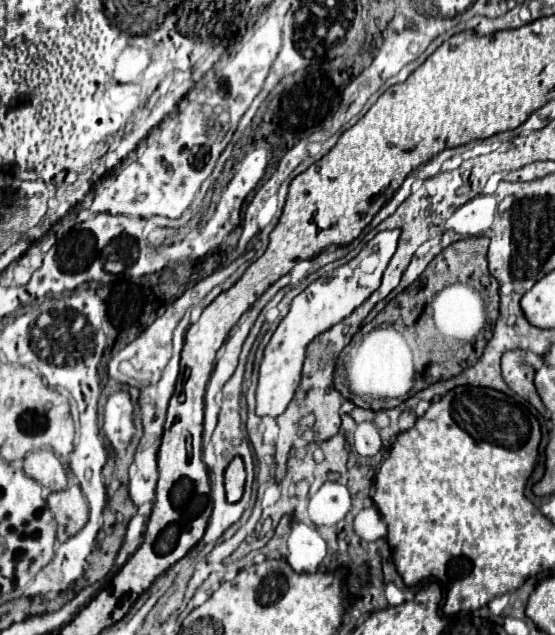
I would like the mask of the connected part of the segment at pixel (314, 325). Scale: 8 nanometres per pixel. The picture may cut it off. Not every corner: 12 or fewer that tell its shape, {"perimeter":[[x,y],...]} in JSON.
{"perimeter":[[400,229],[310,283],[268,341],[256,415],[286,411],[308,343],[380,287]]}

